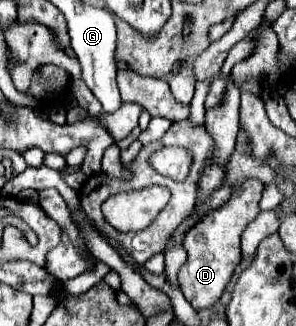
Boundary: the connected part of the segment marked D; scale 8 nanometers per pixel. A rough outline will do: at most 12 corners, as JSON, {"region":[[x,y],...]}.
{"region":[[225,204],[185,234],[179,288],[221,298],[257,204]]}

